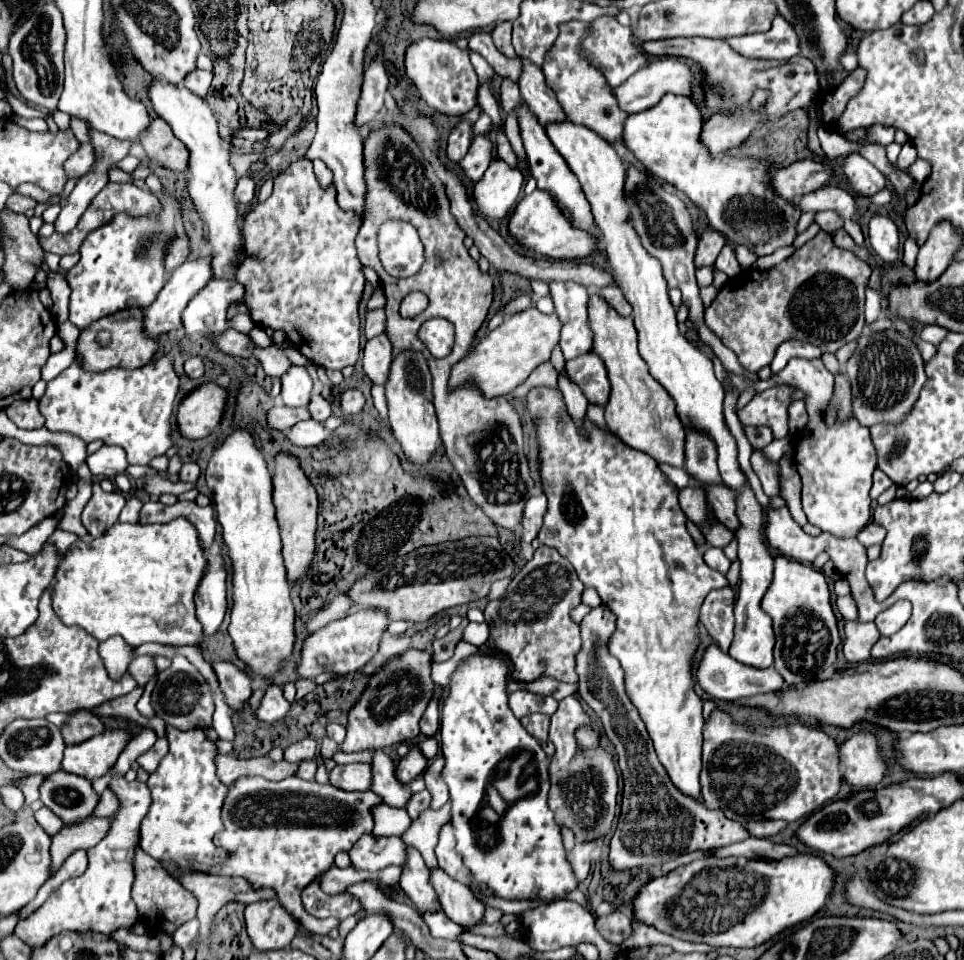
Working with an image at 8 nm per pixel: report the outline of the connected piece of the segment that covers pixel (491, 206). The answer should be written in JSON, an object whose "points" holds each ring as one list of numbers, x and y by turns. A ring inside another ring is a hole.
{"points":[[494,158,482,180,474,186,478,210,488,218,506,218,518,202,522,182,524,176,518,168,512,168,504,160]]}

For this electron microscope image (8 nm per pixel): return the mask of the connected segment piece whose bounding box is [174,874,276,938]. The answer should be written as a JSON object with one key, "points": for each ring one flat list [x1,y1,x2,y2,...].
{"points":[[184,874,184,878,174,876,182,886,198,898,198,920,200,920,200,936,206,938,212,916,228,902,240,900,244,904,276,898,274,890,254,890,244,878,228,878,228,876,208,876,208,874]]}

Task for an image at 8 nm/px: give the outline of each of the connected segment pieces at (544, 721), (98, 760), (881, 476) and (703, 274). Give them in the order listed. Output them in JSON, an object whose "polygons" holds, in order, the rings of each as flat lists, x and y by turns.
{"polygons":[[[528,714,522,720,522,726,536,738,536,740,548,740,548,726,550,726,550,718,546,714]],[[108,730,86,742,66,746,60,768,64,768,64,772,96,780,104,776,108,768,118,760,128,740,130,734,126,730]],[[876,468,876,472,874,472,874,478,872,478,872,490,870,490,870,498,872,500,876,500,886,488,890,488,892,486,892,480,888,480,888,476,882,472,882,470,878,470]],[[704,266,704,268,696,268,696,280,698,286,708,286,714,280,714,266]]]}

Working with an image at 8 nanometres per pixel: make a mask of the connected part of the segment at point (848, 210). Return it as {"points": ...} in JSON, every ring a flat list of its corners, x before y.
{"points":[[836,184,824,186,820,190,814,190,812,194,806,194,794,206,800,206,802,212,834,210,844,220,844,230,856,240,858,246,864,246,864,234,860,230,860,224,854,220,856,198,848,190,844,190,844,188,836,186]]}

